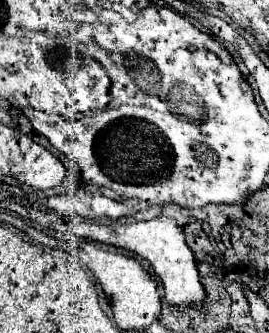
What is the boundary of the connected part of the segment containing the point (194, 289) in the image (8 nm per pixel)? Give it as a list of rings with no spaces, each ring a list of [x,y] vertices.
[[[154,217],[150,223],[134,223],[130,231],[138,231],[134,243],[130,245],[134,245],[134,253],[142,255],[150,263],[152,271],[162,279],[166,301],[170,305],[190,305],[194,309],[202,309],[206,303],[204,285],[200,283],[194,253],[186,245],[176,221],[168,217]]]

